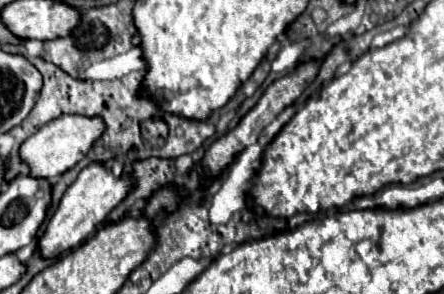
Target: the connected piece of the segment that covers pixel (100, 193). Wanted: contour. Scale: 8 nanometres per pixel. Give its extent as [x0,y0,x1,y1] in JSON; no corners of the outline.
[39,161,135,257]

